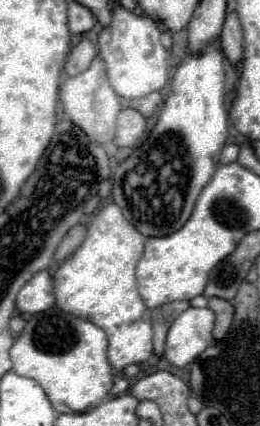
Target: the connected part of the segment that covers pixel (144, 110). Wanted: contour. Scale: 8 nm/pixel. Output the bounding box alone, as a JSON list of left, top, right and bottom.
[129,92,161,118]

